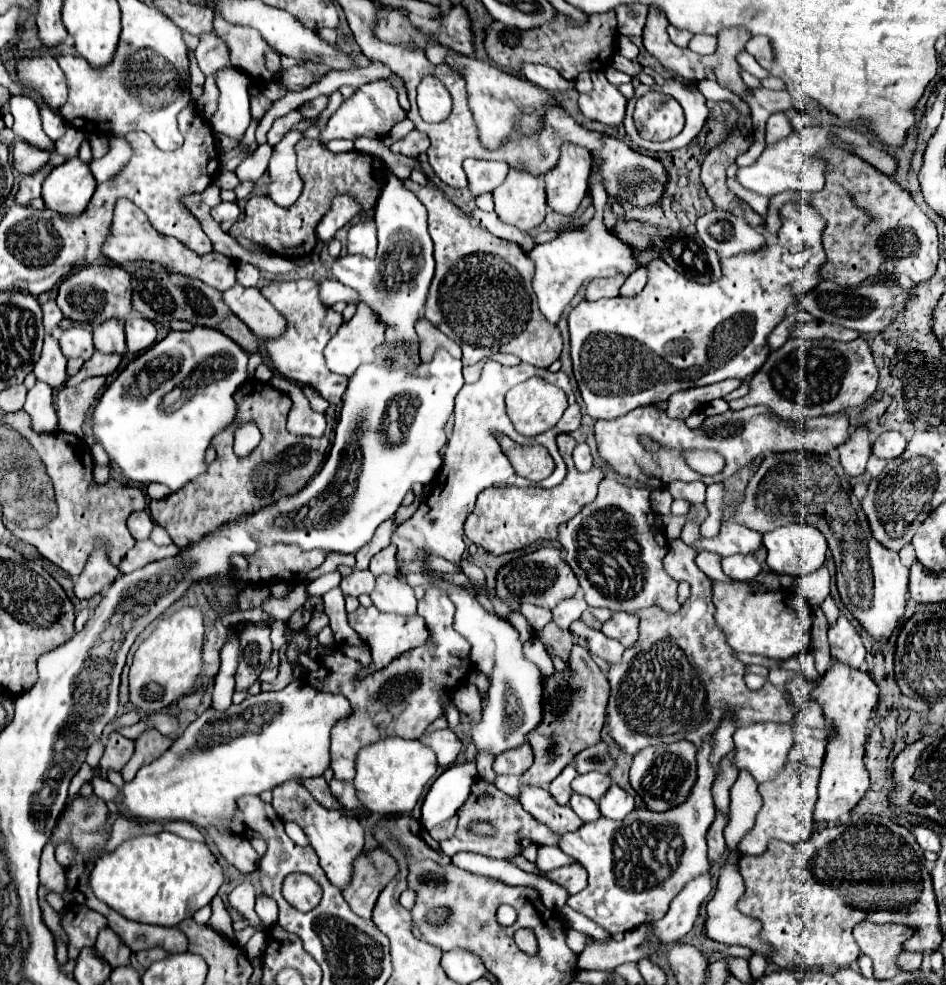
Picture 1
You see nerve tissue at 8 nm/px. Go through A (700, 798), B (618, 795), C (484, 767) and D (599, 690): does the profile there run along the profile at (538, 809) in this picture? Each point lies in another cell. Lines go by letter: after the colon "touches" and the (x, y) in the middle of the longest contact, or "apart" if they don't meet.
A: touches (573, 830)
B: apart
C: apart
D: touches (533, 784)

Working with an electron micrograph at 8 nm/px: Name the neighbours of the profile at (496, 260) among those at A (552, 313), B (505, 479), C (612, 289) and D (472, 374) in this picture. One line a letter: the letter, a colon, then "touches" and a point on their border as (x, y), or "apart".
A: touches (535, 294)
B: touches (534, 365)
C: apart
D: touches (477, 362)

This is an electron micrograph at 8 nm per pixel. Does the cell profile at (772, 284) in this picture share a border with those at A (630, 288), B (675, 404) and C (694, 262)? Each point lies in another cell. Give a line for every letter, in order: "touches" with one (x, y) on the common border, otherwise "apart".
A: touches (641, 290)
B: touches (705, 385)
C: touches (692, 279)

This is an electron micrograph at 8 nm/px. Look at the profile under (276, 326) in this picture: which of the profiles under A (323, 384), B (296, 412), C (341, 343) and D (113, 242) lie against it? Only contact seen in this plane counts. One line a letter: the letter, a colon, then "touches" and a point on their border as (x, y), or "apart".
A: touches (277, 311)
B: apart
C: apart
D: touches (228, 287)

